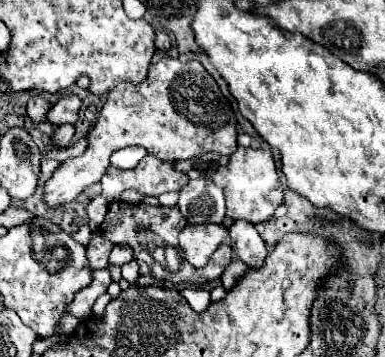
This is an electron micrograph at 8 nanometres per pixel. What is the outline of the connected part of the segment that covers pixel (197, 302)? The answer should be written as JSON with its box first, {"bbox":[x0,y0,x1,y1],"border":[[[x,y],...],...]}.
{"bbox":[181,288,209,312],"border":[[[185,288],[181,290],[181,296],[187,300],[187,304],[195,310],[195,312],[203,312],[209,306],[209,292],[203,288]]]}

